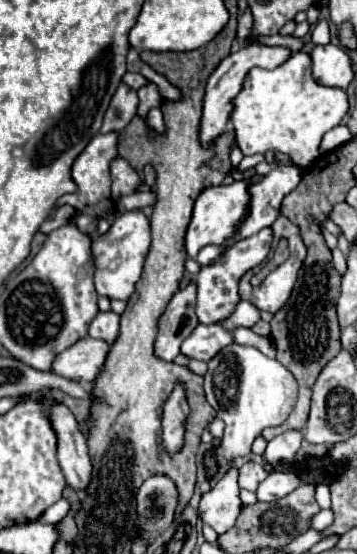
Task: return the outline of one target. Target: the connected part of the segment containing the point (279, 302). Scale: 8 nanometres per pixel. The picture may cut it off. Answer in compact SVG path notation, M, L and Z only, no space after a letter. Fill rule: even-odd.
M280 215L272 223L272 229L278 237L288 239L290 257L282 265L278 265L264 279L260 287L252 287L250 279L240 281L240 297L256 305L260 311L268 311L268 313L276 313L284 305L284 301L288 301L292 285L296 283L296 273L300 271L300 265L304 259L304 245L300 241L300 235L296 233L296 227L284 215Z

